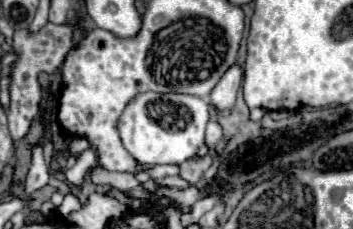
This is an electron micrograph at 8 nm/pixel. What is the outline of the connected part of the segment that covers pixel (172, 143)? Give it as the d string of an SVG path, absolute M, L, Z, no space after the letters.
M143 92L127 104L119 118L119 134L127 152L131 152L131 156L141 164L183 164L197 154L199 146L203 146L207 122L209 102L205 98L173 92Z

